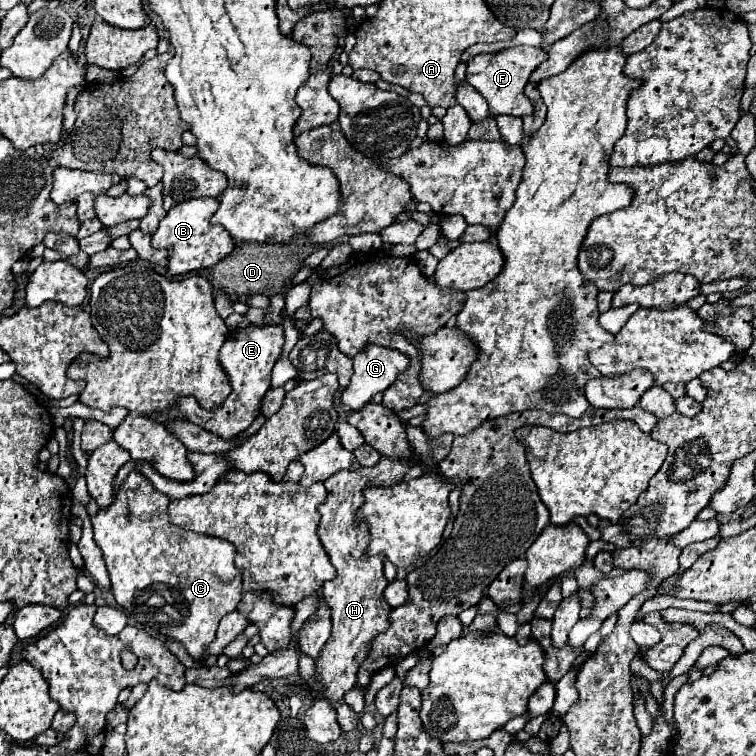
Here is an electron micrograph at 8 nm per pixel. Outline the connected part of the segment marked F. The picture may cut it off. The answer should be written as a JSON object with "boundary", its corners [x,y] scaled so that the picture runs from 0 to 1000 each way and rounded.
{"boundary":[[[704,61],[669,63],[669,66],[648,69],[648,71],[630,71],[619,79],[616,108],[643,130],[651,153],[675,151],[675,153],[690,156],[690,153],[704,151],[704,146],[706,146],[706,138],[693,124],[693,114],[696,114],[701,98],[709,93],[709,87],[720,79],[725,79],[725,71],[717,63],[704,63]]]}

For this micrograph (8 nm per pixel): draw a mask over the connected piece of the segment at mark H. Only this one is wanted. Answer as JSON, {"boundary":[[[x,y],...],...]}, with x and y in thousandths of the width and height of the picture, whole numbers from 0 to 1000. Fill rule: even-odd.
{"boundary":[[[450,622],[439,627],[429,640],[437,656],[426,667],[421,709],[447,762],[437,770],[429,770],[426,778],[426,788],[439,807],[442,831],[429,860],[423,862],[423,870],[418,870],[418,884],[429,907],[429,921],[442,934],[463,910],[468,910],[474,884],[481,876],[492,847],[516,831],[519,804],[508,794],[508,780],[513,775],[507,757],[508,735],[484,733],[489,717],[487,693],[471,690],[471,683],[479,669],[479,648],[487,640],[481,622]]]}

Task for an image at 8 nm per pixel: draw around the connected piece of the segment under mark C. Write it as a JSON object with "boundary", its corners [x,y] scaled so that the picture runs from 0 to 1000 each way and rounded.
{"boundary":[[[183,622],[172,624],[172,630],[153,651],[153,661],[127,685],[122,685],[124,714],[135,728],[140,754],[148,767],[148,786],[164,804],[164,810],[175,815],[185,828],[190,828],[201,841],[222,841],[241,849],[249,865],[262,873],[286,844],[291,820],[312,807],[320,791],[320,759],[310,749],[312,725],[304,717],[225,693],[222,661],[225,659],[220,653],[204,648],[190,627],[185,627]]]}

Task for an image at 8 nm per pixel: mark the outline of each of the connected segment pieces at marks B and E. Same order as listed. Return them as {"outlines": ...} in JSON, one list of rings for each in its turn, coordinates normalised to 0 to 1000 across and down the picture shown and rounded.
{"outlines":[[[[254,262],[233,270],[214,291],[209,304],[201,310],[204,328],[222,331],[222,357],[228,362],[246,362],[262,354],[275,354],[296,344],[310,331],[310,317],[296,302],[283,302],[278,288],[288,275],[286,262]]],[[[370,429],[328,431],[310,437],[291,463],[291,481],[299,487],[307,508],[304,524],[283,542],[267,542],[257,525],[235,526],[233,537],[238,546],[251,558],[267,563],[275,571],[288,574],[296,582],[304,582],[320,569],[325,569],[344,548],[344,532],[357,513],[357,495],[365,476],[370,474],[373,455],[376,455],[376,435]]]]}

